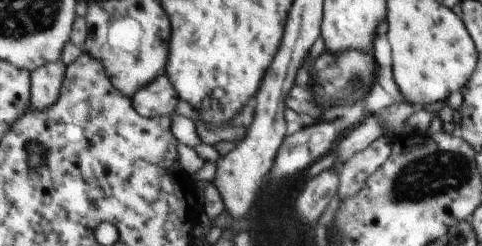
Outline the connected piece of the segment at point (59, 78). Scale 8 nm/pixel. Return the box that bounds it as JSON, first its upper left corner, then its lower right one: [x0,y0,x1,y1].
[32,60,67,111]

